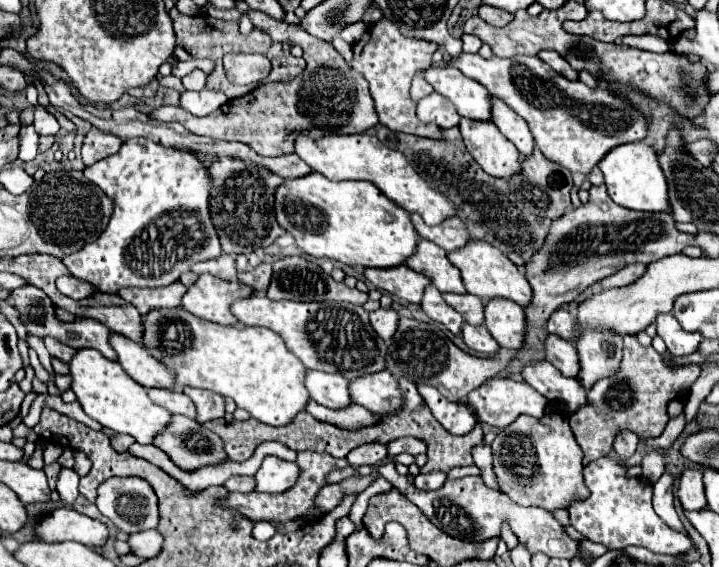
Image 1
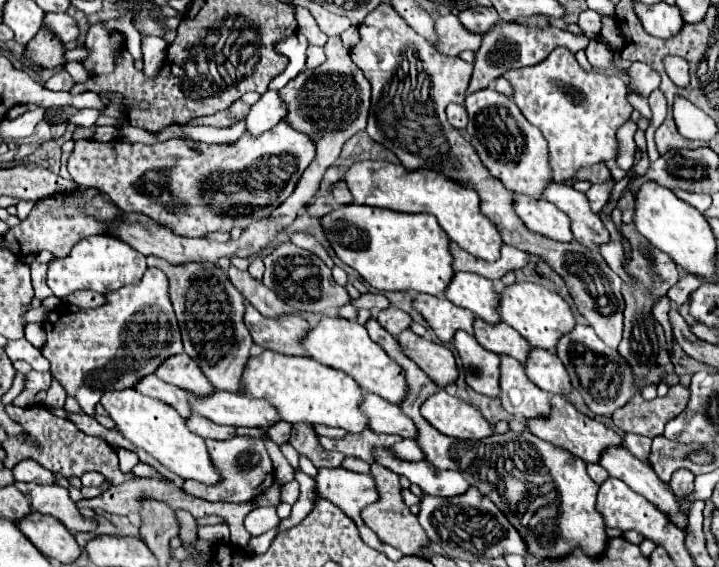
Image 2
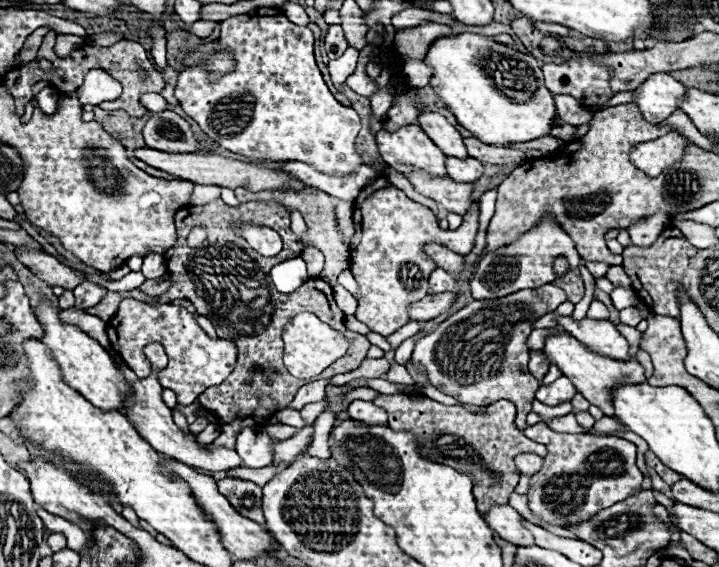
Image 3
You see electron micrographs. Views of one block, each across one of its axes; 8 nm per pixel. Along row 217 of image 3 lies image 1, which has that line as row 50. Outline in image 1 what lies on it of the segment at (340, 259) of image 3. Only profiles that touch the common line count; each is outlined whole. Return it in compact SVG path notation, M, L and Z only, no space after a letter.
M248 10L248 18L256 28L260 28L270 38L288 40L304 50L306 70L292 82L272 82L262 84L246 96L226 102L222 108L208 116L194 116L178 106L160 106L150 112L152 120L158 122L178 122L194 134L204 134L216 140L244 142L260 156L282 156L292 152L294 132L308 132L312 138L320 138L326 132L364 132L378 124L378 114L374 110L374 100L368 90L368 82L350 68L350 64L334 50L330 42L308 36L300 26L286 24L272 18L260 10Z

